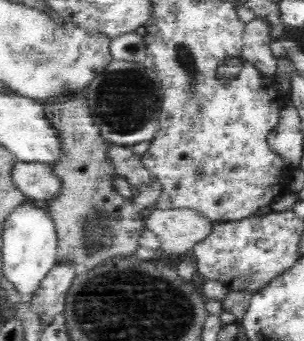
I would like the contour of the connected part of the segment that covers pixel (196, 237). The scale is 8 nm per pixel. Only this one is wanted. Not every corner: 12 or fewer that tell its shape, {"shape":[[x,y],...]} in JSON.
{"shape":[[196,210],[145,212],[163,256],[192,251],[213,231]]}

